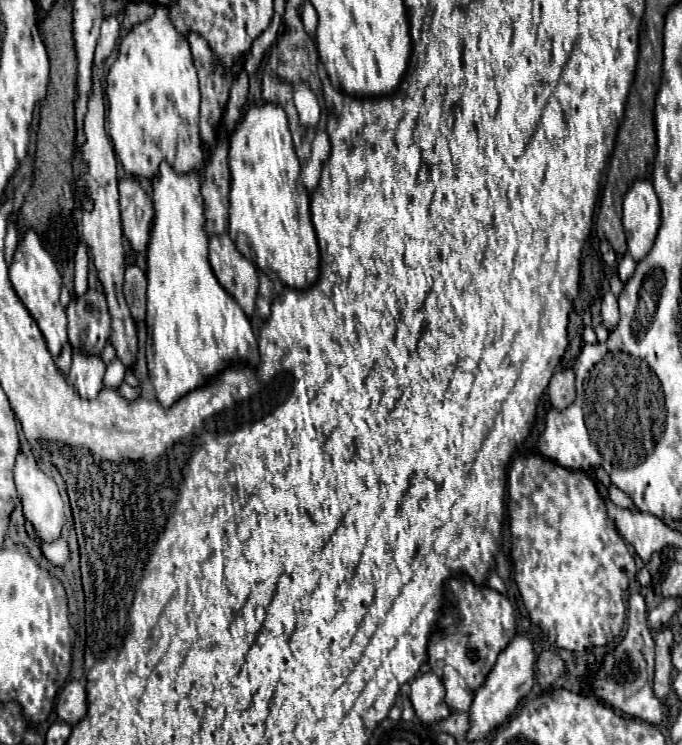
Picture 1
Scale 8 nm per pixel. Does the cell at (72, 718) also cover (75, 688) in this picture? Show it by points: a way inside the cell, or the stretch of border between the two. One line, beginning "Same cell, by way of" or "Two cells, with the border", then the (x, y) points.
Same cell, by way of (73, 717)

